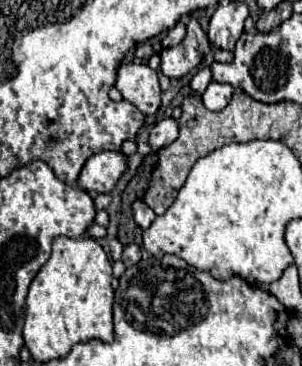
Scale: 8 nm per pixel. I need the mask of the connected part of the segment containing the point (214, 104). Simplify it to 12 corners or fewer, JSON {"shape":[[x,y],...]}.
{"shape":[[211,82],[201,98],[209,110],[221,110],[233,86]]}

